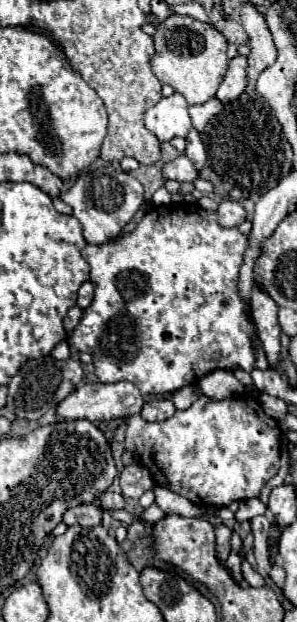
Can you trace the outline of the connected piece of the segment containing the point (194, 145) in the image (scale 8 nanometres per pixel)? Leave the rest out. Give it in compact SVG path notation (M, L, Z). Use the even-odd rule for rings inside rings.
M191 128L189 134L187 134L187 150L185 150L185 154L195 162L195 166L203 168L203 164L207 160L207 154L205 154L205 146L201 142L201 134L195 128Z

